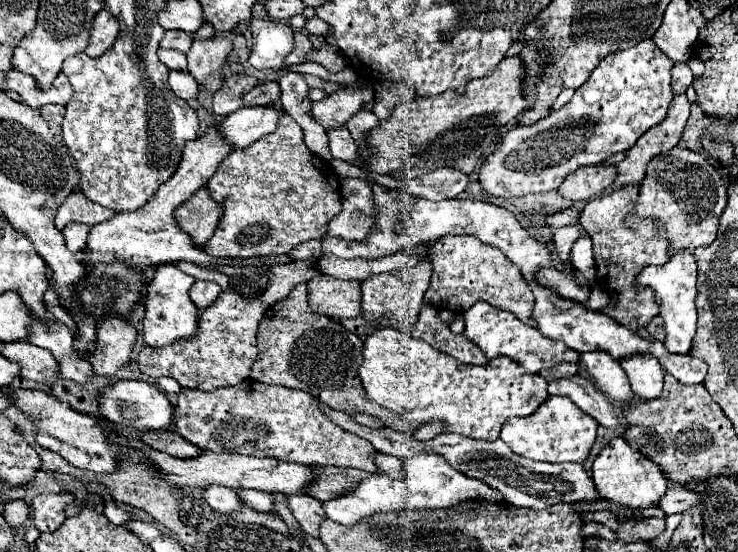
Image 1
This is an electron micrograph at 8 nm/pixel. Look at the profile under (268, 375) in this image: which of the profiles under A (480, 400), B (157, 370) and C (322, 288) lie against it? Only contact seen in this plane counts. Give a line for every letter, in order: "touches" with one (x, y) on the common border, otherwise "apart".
A: touches (375, 402)
B: touches (260, 321)
C: touches (318, 312)

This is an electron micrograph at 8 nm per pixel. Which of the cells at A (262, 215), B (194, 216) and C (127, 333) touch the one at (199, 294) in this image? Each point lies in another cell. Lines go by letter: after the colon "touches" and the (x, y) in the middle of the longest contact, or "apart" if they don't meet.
A: apart
B: apart
C: apart

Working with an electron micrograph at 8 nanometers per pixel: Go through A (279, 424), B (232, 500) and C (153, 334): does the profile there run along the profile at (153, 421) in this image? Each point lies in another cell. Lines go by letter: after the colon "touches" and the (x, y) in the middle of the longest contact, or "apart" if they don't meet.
A: touches (174, 410)
B: apart
C: apart

